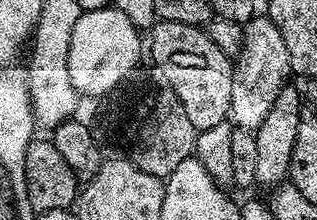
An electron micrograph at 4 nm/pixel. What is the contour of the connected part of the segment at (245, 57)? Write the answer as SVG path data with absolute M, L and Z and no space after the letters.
M256 17L243 27L243 45L233 63L233 97L230 118L234 126L256 131L265 119L265 113L273 107L277 93L292 74L289 49L285 49L285 37L273 25L269 17Z

